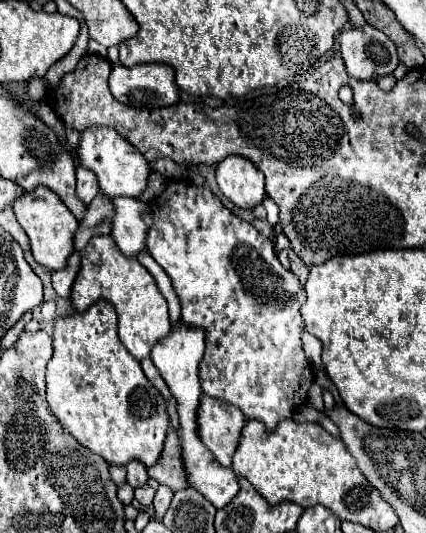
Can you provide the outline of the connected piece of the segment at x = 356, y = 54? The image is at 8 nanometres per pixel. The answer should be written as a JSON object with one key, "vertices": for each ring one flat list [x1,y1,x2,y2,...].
{"vertices":[[371,25,343,29,339,33,339,51,349,77,361,81,393,73,399,63,393,41]]}

